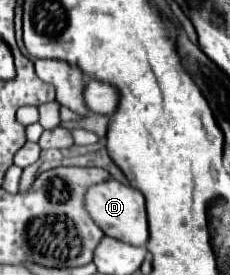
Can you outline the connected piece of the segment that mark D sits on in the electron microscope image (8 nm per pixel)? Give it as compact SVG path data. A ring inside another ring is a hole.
M108 179L106 183L100 183L98 187L90 187L86 193L86 209L90 211L90 217L96 219L98 227L116 239L122 239L130 245L146 245L148 241L148 219L146 219L146 207L144 197L138 189L118 183L116 179Z

